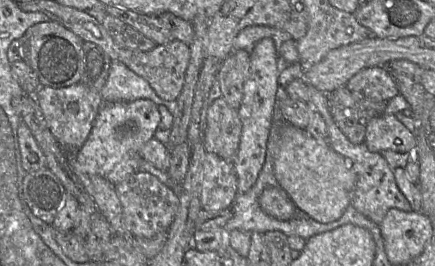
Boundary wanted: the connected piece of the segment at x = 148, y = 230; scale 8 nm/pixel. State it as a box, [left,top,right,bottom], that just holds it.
[115,172,180,238]

